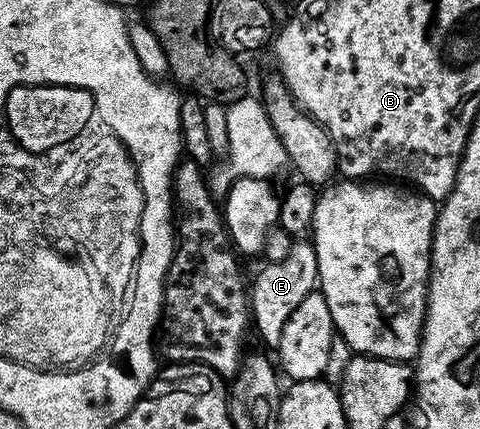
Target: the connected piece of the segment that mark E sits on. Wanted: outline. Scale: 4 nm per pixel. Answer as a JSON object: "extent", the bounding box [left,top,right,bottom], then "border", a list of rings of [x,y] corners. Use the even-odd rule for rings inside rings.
{"extent":[250,241,318,348],"border":[[[293,241],[290,256],[277,262],[265,261],[264,267],[256,274],[256,279],[250,282],[250,322],[260,333],[260,338],[272,348],[279,347],[282,340],[282,328],[286,328],[286,320],[294,316],[298,304],[306,300],[318,286],[318,256],[311,241]]]}

